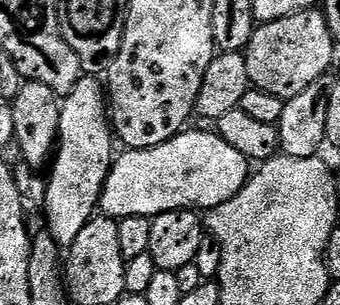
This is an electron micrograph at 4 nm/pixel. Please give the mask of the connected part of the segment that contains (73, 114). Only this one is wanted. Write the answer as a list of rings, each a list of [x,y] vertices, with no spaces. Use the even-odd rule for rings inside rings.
[[[93,75],[82,76],[61,105],[57,152],[45,195],[44,216],[52,237],[65,249],[73,245],[82,228],[93,219],[115,159],[115,135],[104,95],[105,87],[98,81]]]

